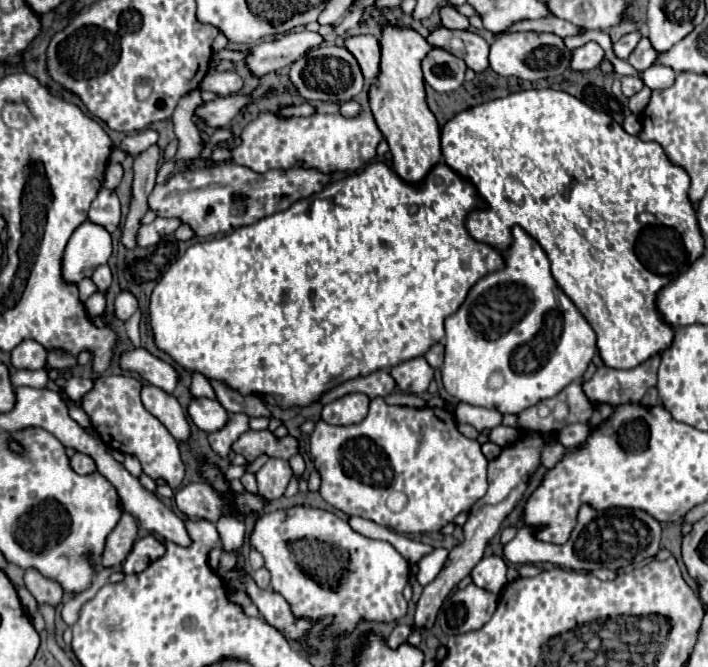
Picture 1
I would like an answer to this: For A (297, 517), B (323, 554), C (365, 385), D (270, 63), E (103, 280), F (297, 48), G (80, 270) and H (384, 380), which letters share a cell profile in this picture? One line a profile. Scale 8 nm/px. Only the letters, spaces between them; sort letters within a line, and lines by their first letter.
A B
C H
D F
E
G

